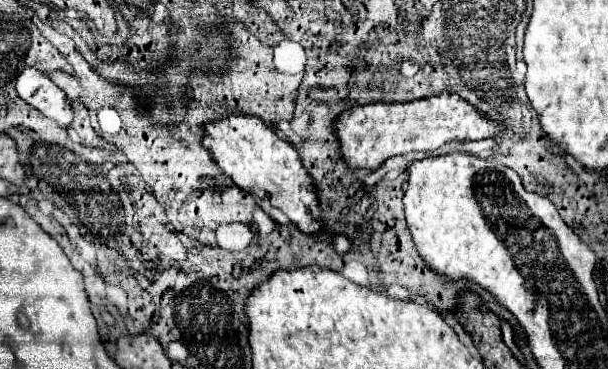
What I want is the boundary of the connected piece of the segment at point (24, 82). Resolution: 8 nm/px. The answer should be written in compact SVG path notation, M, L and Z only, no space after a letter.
M26 67L16 79L18 95L60 127L72 123L72 109L64 91L36 67Z

